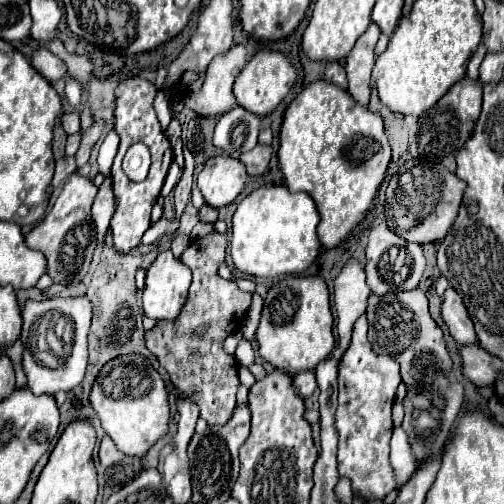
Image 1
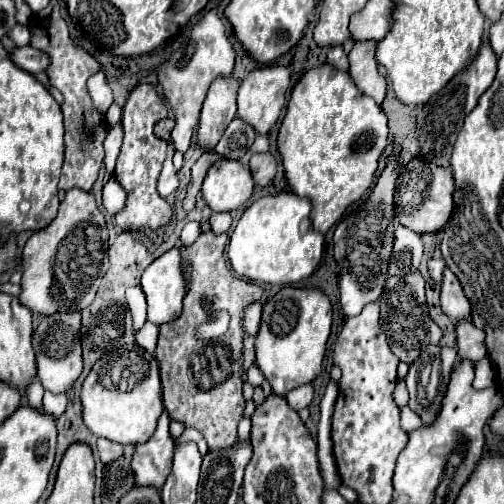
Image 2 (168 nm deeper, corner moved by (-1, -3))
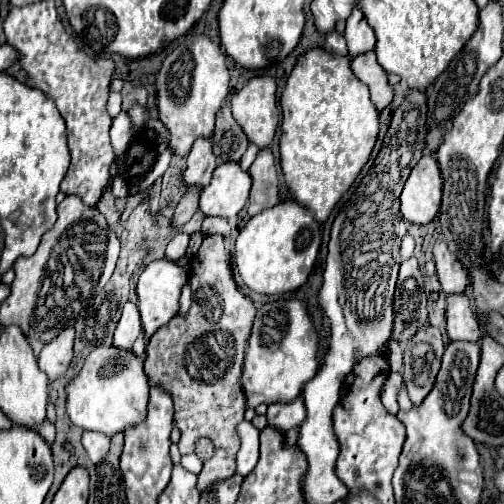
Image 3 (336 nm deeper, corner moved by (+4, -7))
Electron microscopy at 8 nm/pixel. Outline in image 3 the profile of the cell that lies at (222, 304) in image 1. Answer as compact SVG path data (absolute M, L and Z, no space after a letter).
M206 235L196 257L190 265L190 287L192 287L192 305L186 315L176 315L172 321L164 327L160 327L148 343L146 349L146 361L144 361L144 373L148 377L148 383L152 387L162 387L170 393L174 401L174 423L180 429L180 453L192 453L194 441L198 437L208 437L214 443L214 457L204 463L202 473L198 475L198 489L202 491L206 485L218 479L228 479L236 473L236 453L240 447L236 425L244 419L246 399L240 387L242 377L242 361L246 353L246 343L250 337L252 321L256 317L254 303L238 289L238 285L232 279L230 263L228 263L228 251L224 247L224 239L220 235Z

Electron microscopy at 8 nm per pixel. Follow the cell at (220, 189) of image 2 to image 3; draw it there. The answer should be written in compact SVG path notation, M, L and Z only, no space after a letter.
M220 163L212 181L200 191L200 211L210 217L236 217L248 203L252 179L238 163Z

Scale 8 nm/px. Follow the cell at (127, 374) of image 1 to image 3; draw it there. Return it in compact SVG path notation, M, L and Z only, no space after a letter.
M96 347L86 357L80 375L66 387L66 407L72 423L84 431L98 431L108 437L142 423L148 411L148 397L150 387L144 375L144 359L120 347Z

